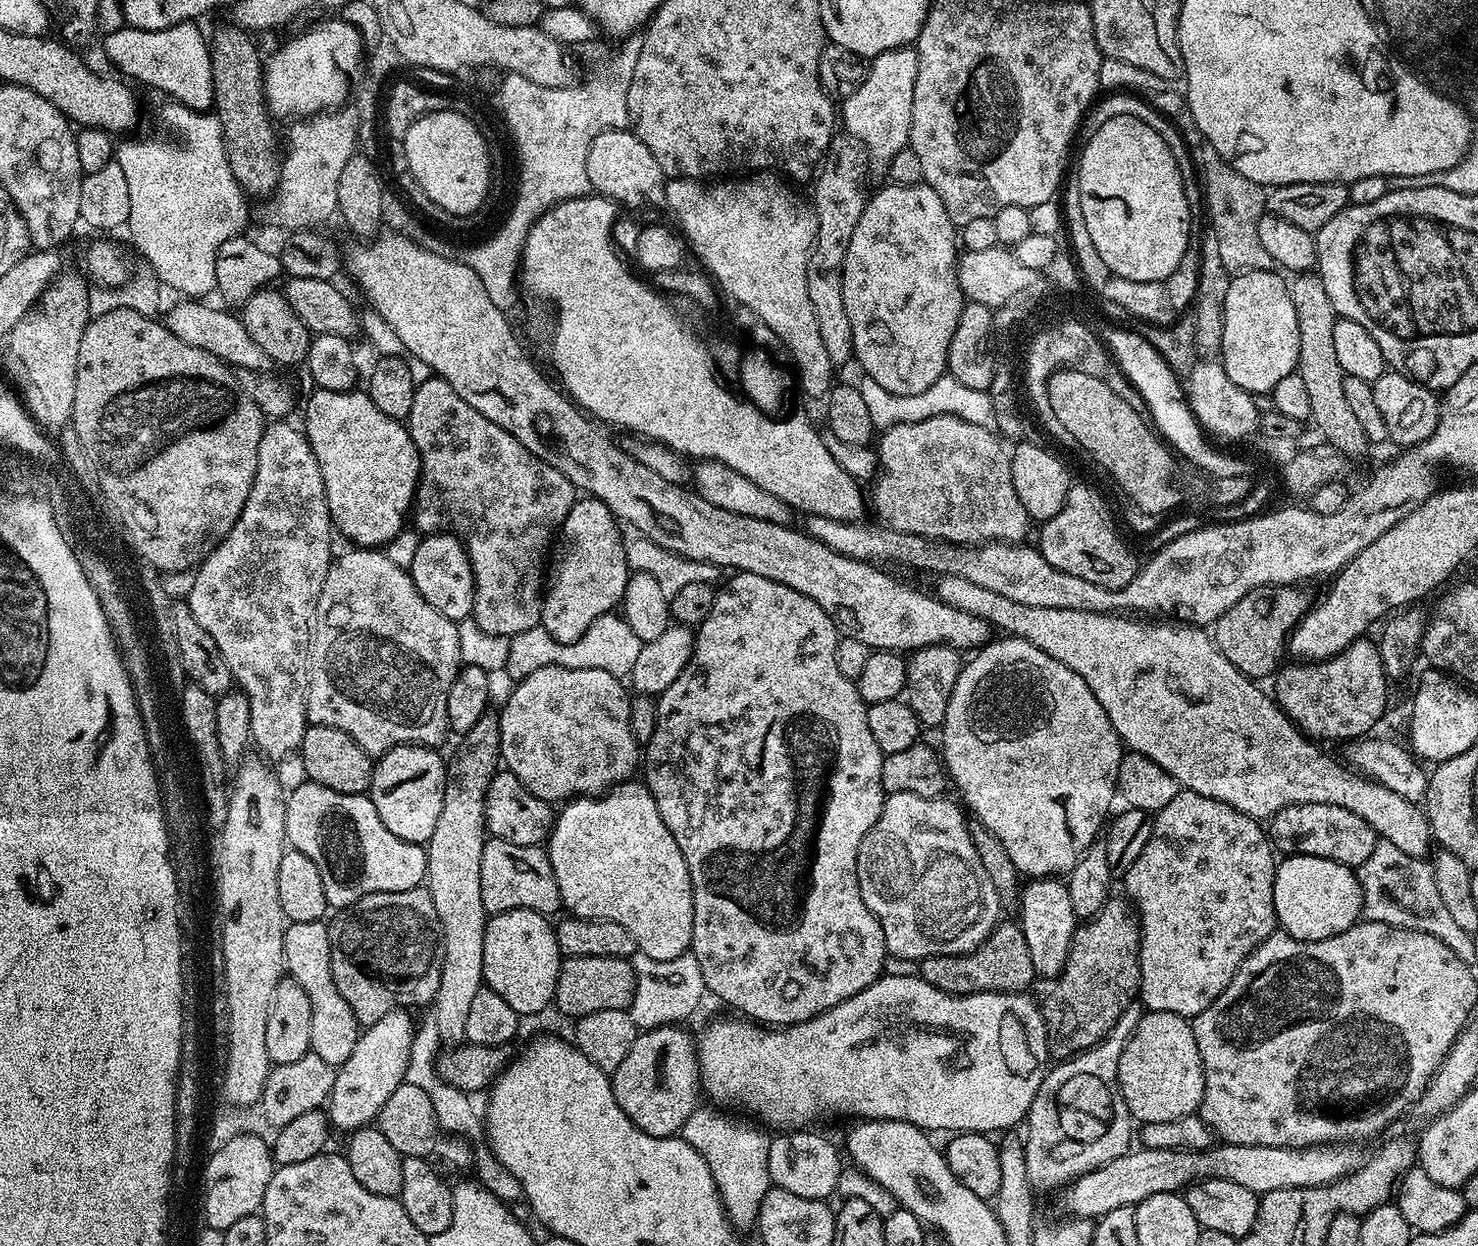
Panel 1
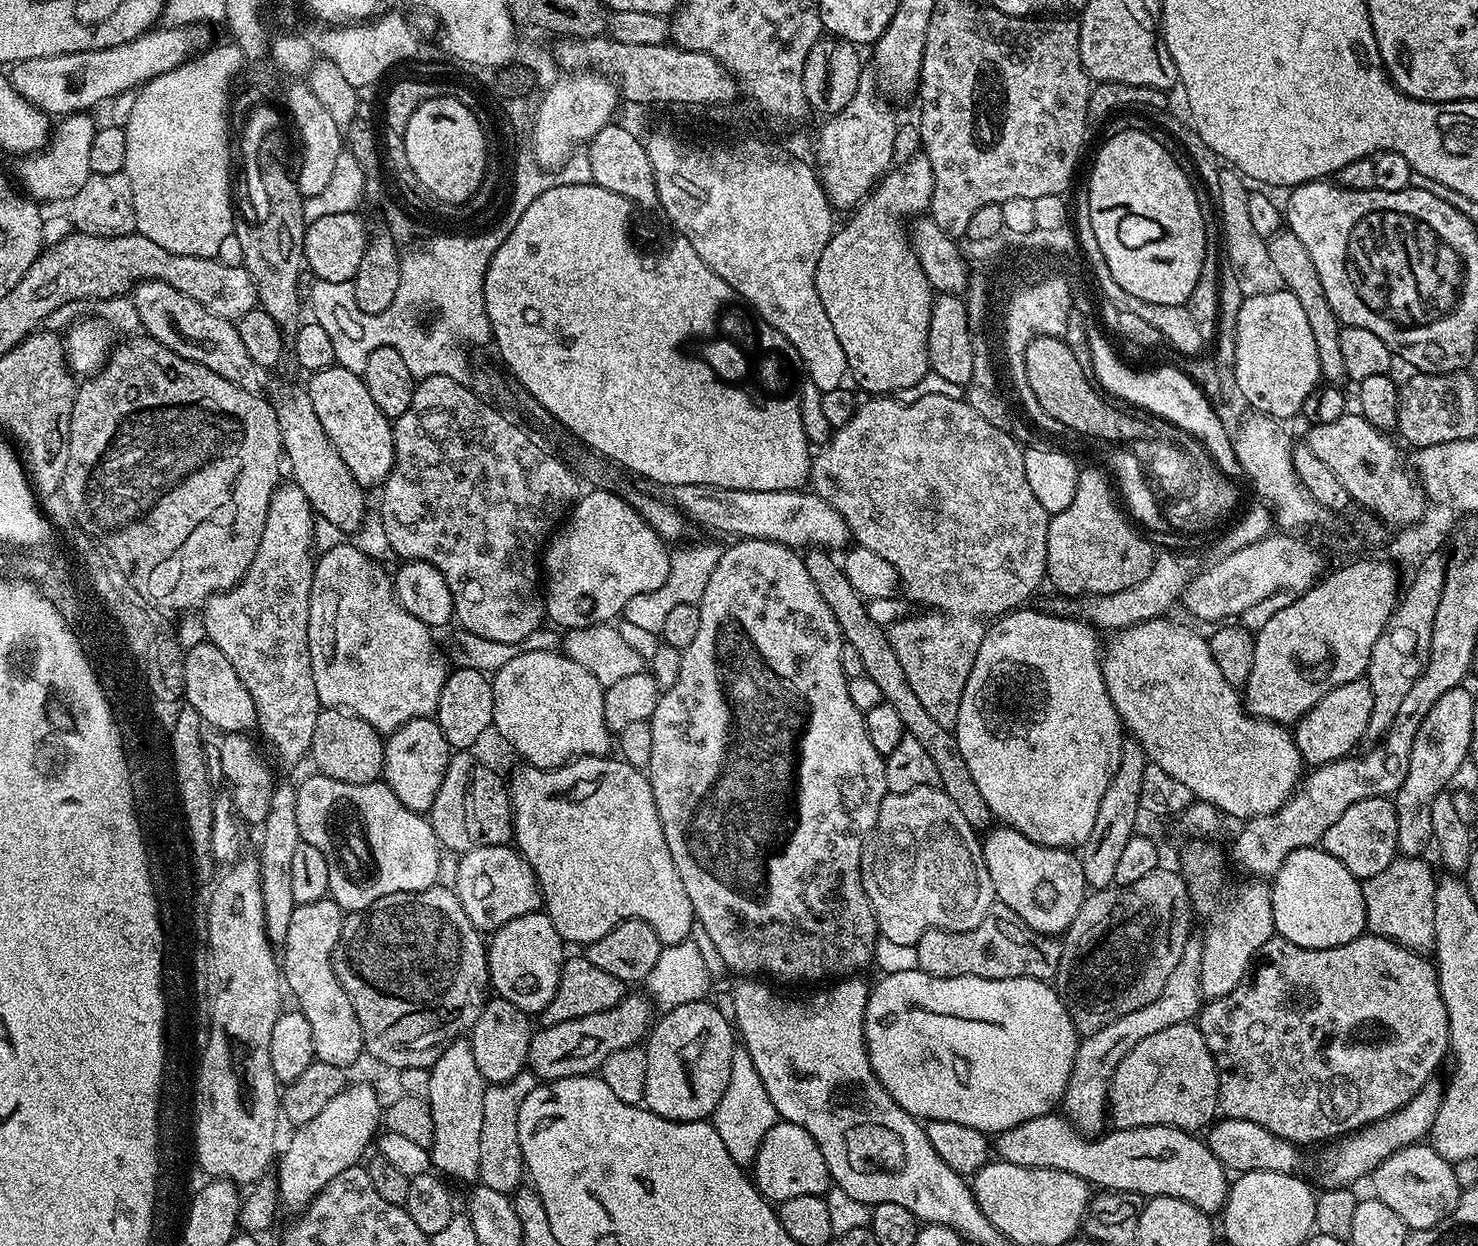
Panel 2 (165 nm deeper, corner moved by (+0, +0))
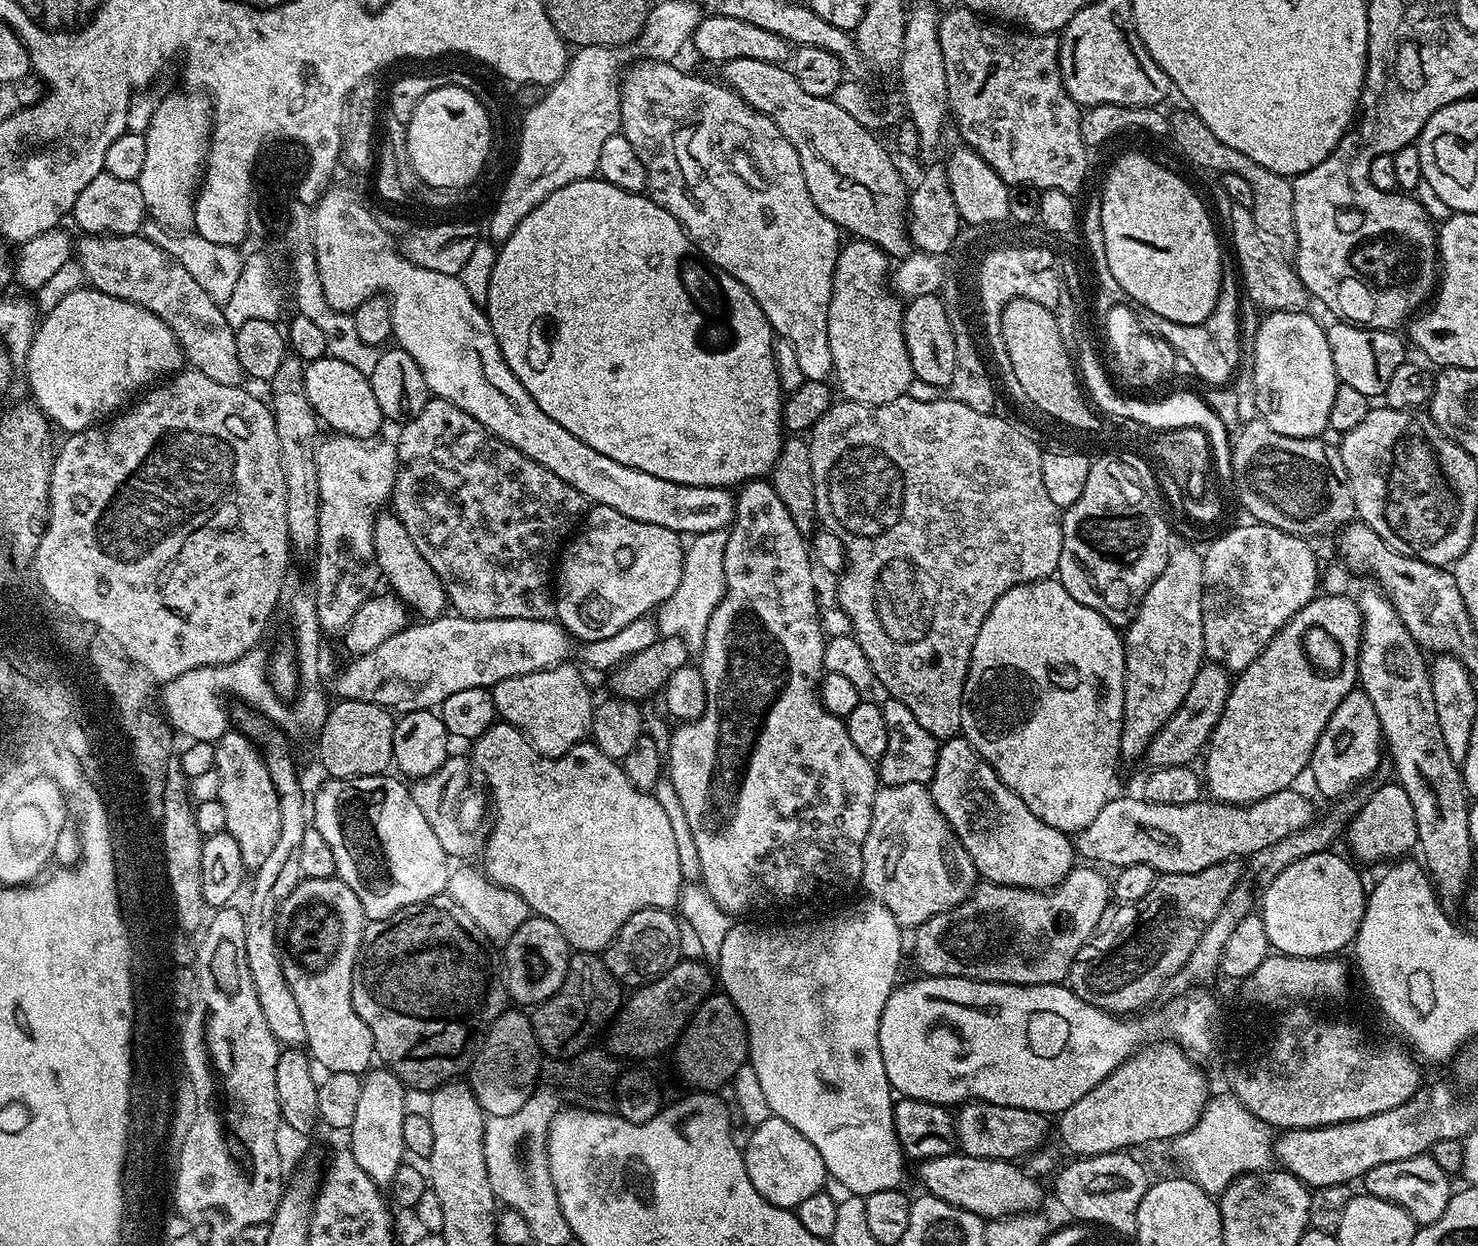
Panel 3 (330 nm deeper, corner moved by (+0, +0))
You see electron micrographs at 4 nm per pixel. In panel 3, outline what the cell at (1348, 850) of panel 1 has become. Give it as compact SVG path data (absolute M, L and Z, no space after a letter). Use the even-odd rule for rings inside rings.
M1384 782L1377 787L1376 793L1364 802L1362 810L1348 823L1346 841L1351 855L1357 861L1365 860L1376 864L1379 860L1392 862L1404 858L1418 845L1418 818L1414 816L1414 806L1410 797L1399 782Z

